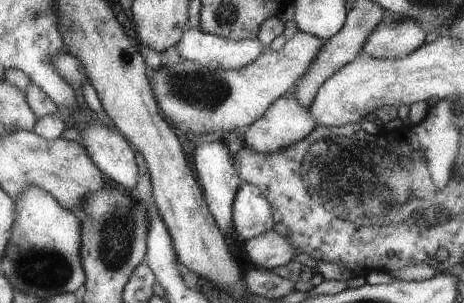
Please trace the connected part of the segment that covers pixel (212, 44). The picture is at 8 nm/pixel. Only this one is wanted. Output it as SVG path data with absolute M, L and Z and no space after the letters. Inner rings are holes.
M272 21L263 23L259 28L257 40L230 40L215 34L208 34L201 31L196 25L187 26L183 37L180 39L179 52L183 60L193 60L201 65L206 65L211 69L223 68L224 70L238 70L248 63L255 61L266 49L269 48L273 40L283 34L285 23Z

